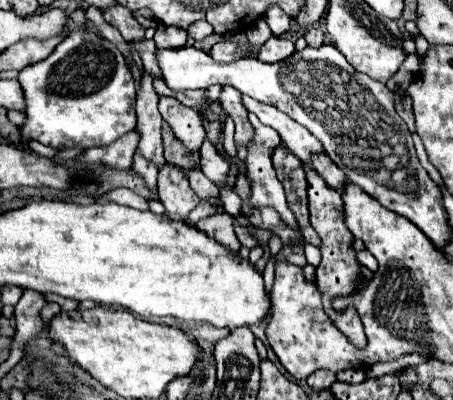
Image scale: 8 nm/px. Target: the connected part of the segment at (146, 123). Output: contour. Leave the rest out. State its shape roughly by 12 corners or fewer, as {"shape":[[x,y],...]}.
{"shape":[[152,76],[140,78],[132,170],[156,192],[162,116]]}

